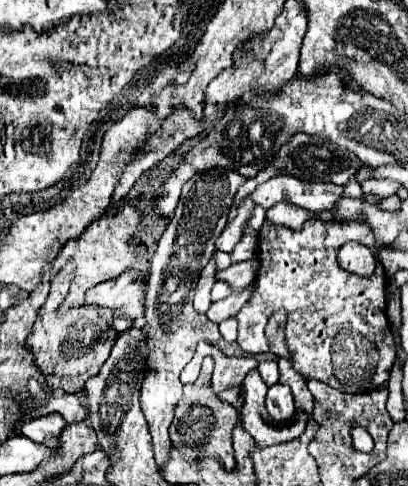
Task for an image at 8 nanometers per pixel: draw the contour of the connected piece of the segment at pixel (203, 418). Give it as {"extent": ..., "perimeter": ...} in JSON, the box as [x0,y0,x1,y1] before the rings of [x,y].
{"extent":[169,356,239,470],"perimeter":[[[207,356],[207,358],[203,358],[203,368],[201,368],[199,378],[193,384],[185,384],[183,398],[181,398],[179,406],[175,408],[175,418],[169,428],[169,434],[171,434],[173,446],[181,452],[181,456],[187,462],[217,458],[227,470],[235,470],[231,430],[237,422],[239,412],[215,396],[215,392],[211,388],[211,374],[213,374],[213,360],[211,360],[211,356]]]}

